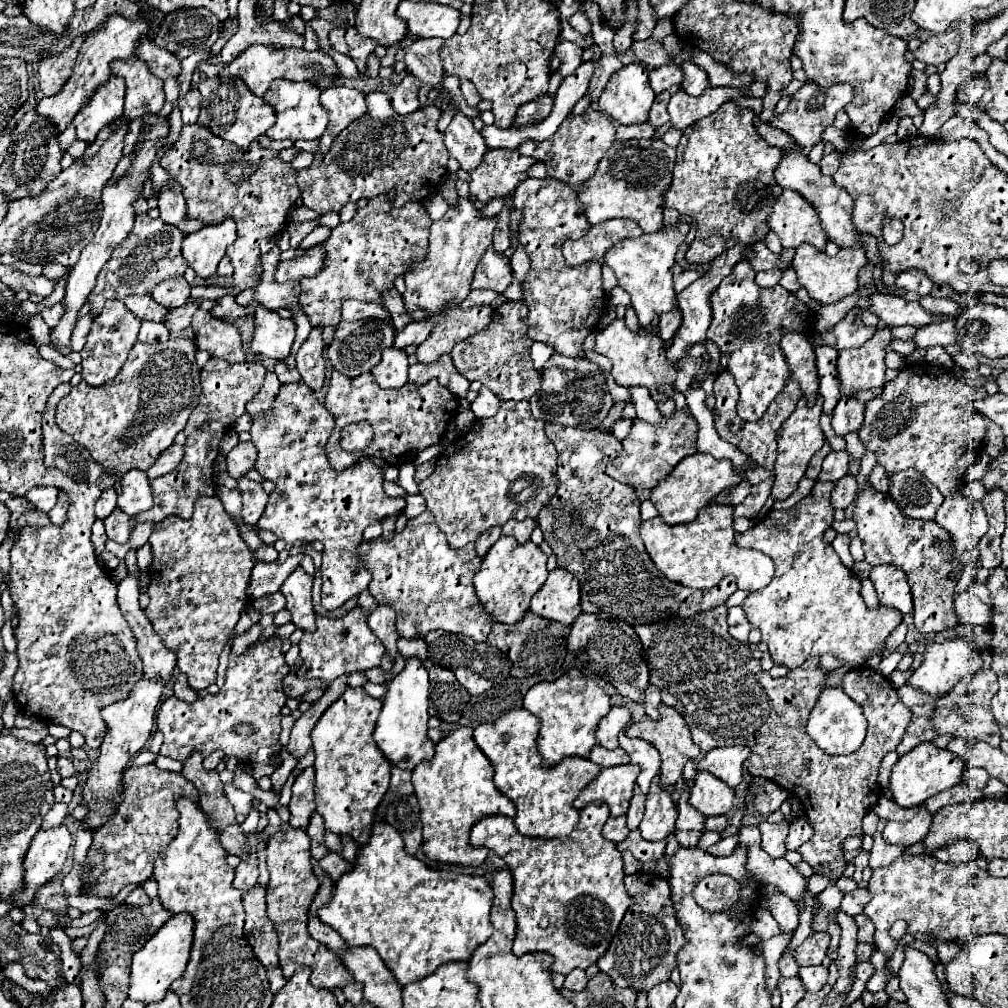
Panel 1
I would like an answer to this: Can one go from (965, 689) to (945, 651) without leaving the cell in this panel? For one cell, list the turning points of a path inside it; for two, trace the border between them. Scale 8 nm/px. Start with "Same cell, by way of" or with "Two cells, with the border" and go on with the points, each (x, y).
Two cells, with the border (908, 682), (909, 685), (924, 691), (924, 694), (934, 695), (936, 698), (939, 698), (941, 695), (946, 695), (963, 677), (974, 675), (982, 668)

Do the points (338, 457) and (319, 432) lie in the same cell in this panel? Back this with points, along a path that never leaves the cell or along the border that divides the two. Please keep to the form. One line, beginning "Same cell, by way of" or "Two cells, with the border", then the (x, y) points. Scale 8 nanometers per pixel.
Two cells, with the border (324, 404), (327, 411), (335, 417), (335, 428), (326, 446), (329, 463), (337, 471), (342, 471), (352, 467), (363, 456), (371, 458)

